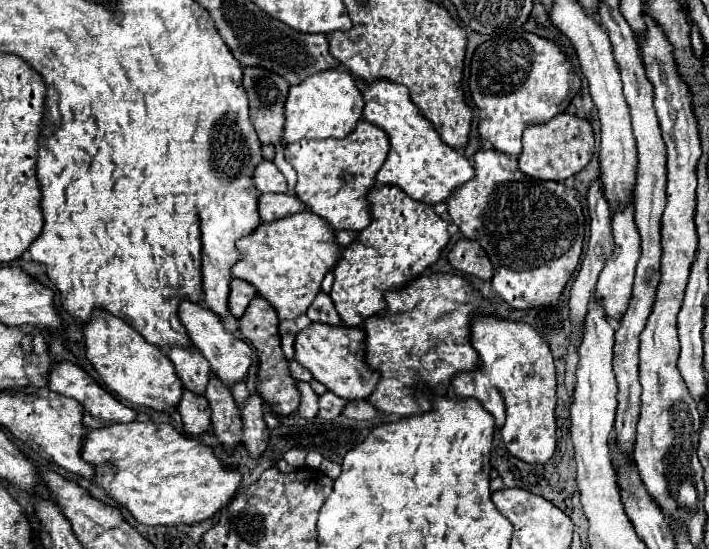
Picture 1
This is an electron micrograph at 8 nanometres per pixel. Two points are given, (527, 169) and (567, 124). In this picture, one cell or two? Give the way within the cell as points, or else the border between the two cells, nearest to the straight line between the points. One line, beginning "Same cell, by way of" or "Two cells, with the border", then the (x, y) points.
Same cell, by way of (552, 151)

